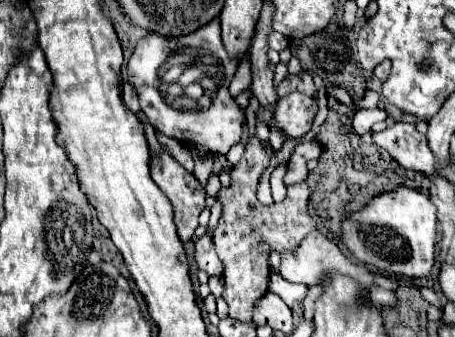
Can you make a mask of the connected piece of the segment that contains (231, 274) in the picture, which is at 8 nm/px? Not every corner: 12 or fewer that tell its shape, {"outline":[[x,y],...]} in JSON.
{"outline":[[251,137],[213,233],[229,317],[251,321],[269,253],[315,231],[305,181],[261,205],[273,147]]}

